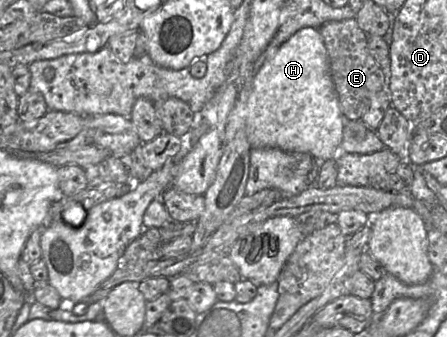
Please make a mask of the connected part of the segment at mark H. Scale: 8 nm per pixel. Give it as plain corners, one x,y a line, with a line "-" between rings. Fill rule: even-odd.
303,27
285,41
276,53
267,59
256,73
251,84
238,89
223,134
223,146
237,131
245,128
248,141
254,148
278,148
285,152
307,153
320,164
335,159
343,138
344,114
330,73
327,50
318,28

